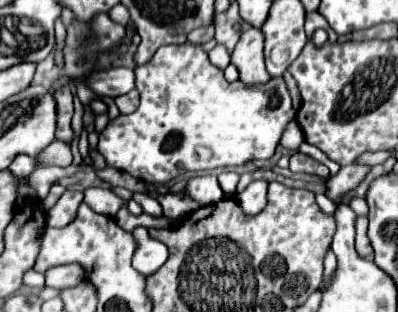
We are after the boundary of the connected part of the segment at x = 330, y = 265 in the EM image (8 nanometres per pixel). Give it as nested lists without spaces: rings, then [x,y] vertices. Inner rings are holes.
[[[329,251],[329,253],[327,253],[327,259],[325,259],[325,273],[323,273],[323,281],[321,281],[321,285],[319,285],[319,291],[325,289],[325,283],[327,283],[329,277],[333,275],[335,267],[337,267],[337,259],[335,259],[333,251]]]

